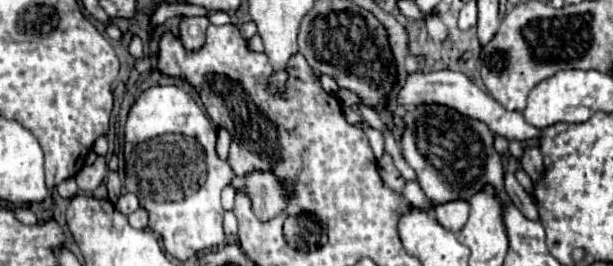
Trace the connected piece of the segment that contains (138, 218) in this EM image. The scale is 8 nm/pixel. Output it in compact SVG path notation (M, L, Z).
M139 207L128 216L128 221L133 228L144 229L148 226L148 212L144 208Z

